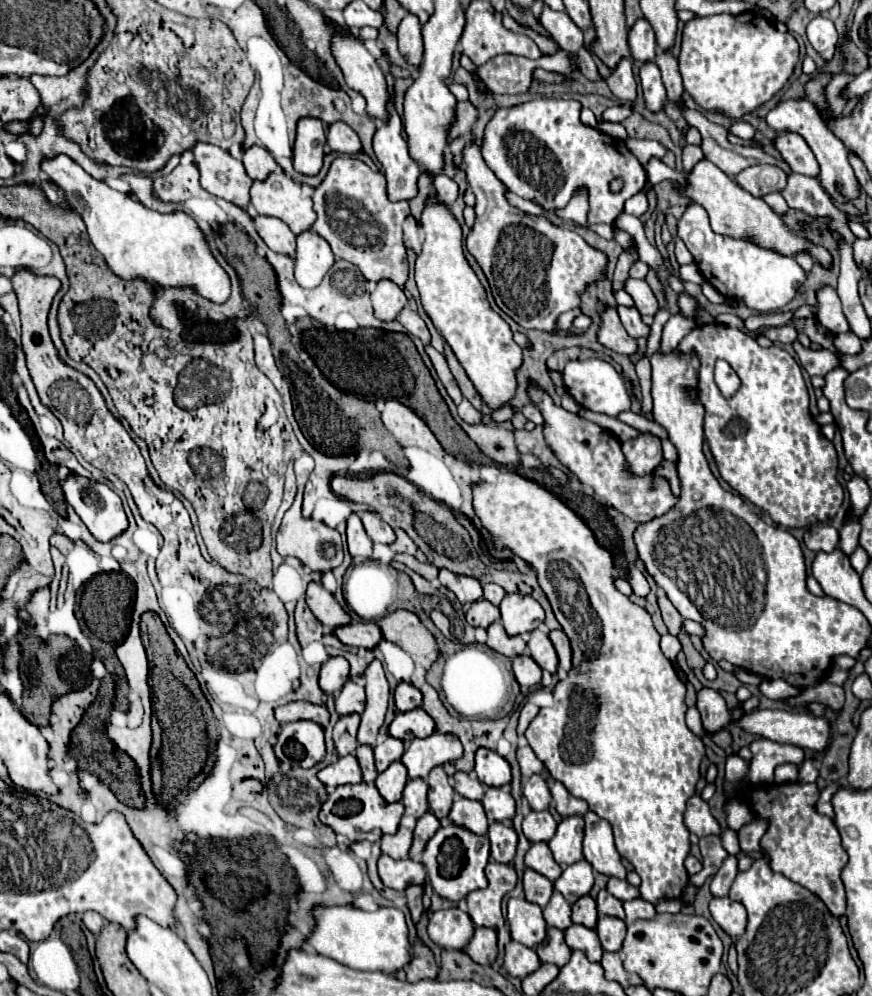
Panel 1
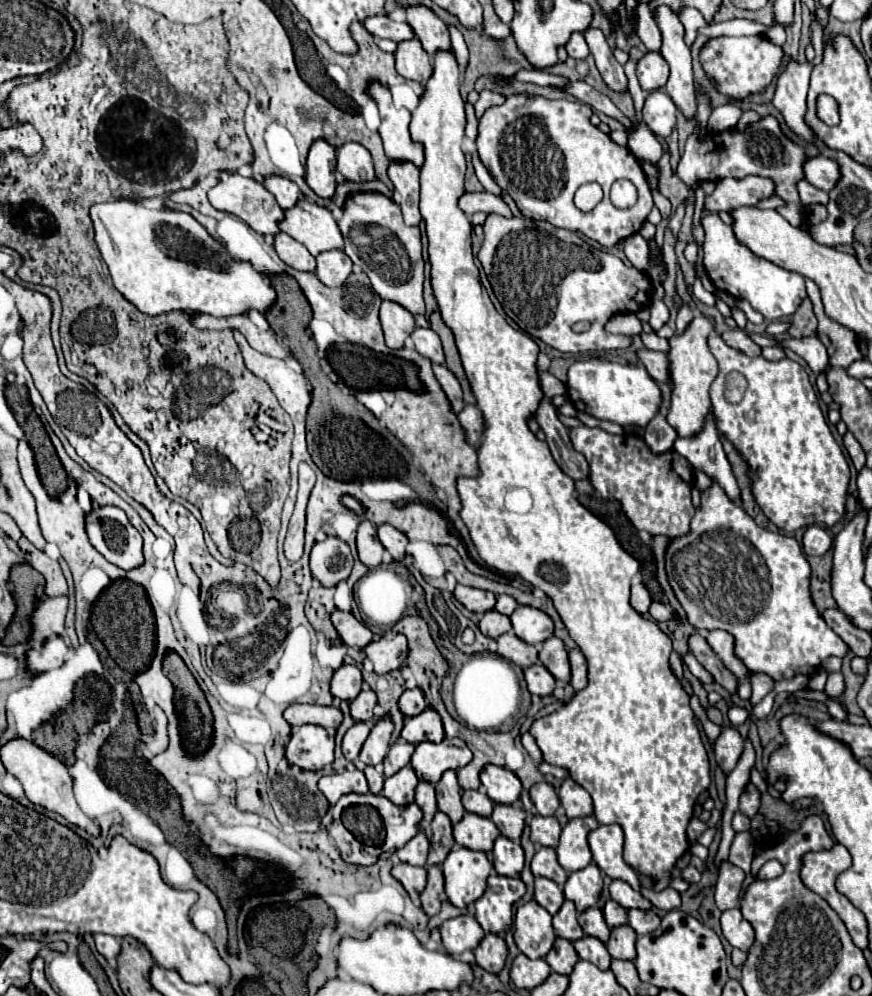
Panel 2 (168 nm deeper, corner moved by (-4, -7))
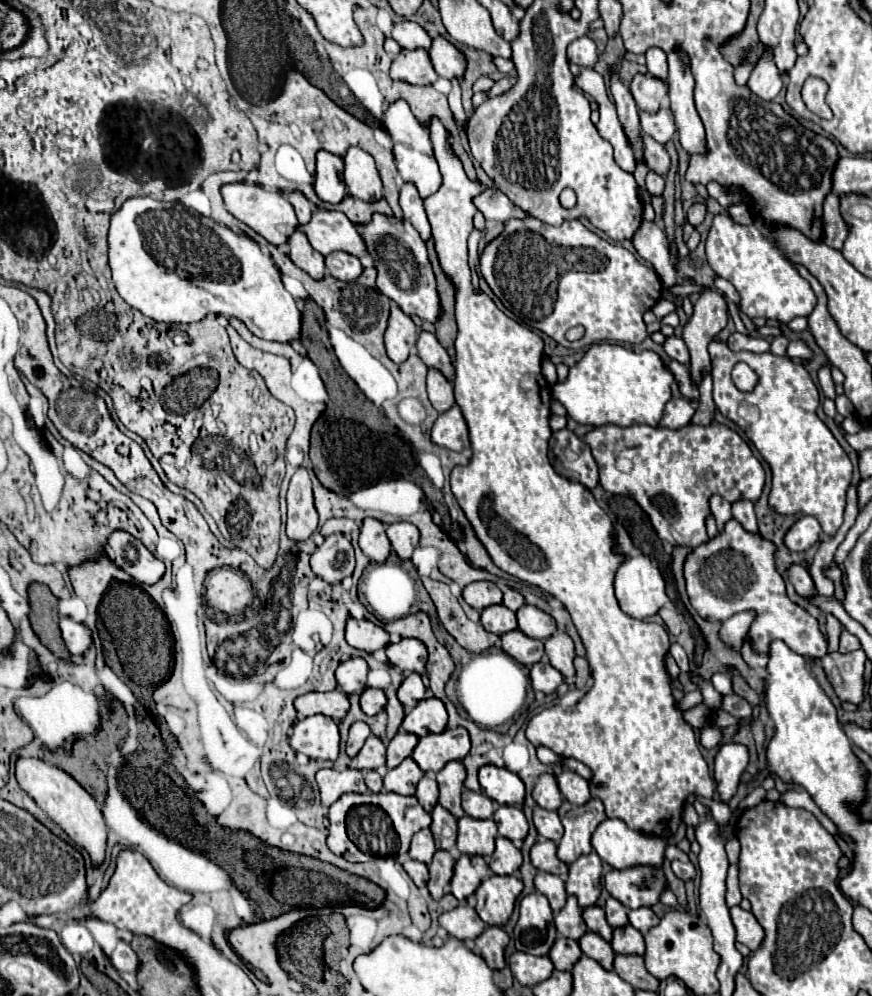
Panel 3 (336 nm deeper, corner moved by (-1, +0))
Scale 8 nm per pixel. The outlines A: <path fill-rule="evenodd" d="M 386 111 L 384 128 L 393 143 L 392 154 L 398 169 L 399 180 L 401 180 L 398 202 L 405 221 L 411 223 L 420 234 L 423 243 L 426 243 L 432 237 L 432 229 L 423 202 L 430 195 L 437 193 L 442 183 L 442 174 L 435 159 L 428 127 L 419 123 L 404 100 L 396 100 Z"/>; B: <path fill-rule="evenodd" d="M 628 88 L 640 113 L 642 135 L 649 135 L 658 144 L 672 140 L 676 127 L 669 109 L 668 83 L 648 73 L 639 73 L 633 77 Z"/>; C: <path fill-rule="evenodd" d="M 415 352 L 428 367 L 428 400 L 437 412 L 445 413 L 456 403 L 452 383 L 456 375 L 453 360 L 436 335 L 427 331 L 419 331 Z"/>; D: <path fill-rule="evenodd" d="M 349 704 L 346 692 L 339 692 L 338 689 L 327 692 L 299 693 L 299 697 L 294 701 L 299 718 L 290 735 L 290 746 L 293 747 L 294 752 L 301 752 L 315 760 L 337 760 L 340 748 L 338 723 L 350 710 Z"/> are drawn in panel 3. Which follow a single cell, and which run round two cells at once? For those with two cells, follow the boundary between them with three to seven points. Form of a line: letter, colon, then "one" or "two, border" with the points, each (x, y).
A: two, border (401, 182), (409, 181), (423, 201)
B: two, border (668, 107), (662, 106), (655, 112), (644, 111), (640, 113)
C: two, border (428, 368), (434, 367), (438, 369), (451, 381)
D: two, border (299, 718), (314, 713), (322, 713), (329, 715), (337, 723)

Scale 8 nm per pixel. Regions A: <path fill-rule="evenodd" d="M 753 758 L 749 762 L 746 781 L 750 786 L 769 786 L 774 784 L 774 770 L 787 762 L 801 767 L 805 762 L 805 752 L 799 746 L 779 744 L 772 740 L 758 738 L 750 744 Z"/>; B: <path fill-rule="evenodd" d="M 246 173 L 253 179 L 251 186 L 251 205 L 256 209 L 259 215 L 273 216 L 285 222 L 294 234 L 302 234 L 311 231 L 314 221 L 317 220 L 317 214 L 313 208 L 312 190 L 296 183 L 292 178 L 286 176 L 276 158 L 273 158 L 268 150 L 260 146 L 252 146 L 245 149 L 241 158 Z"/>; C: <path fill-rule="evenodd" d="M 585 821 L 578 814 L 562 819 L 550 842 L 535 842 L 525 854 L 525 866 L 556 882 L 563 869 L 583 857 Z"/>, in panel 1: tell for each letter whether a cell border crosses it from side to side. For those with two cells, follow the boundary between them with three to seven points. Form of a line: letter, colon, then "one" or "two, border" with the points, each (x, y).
A: one
B: two, border (279, 169), (272, 171), (262, 181), (258, 179), (253, 181)
C: two, border (548, 843), (547, 845), (553, 859), (562, 869)

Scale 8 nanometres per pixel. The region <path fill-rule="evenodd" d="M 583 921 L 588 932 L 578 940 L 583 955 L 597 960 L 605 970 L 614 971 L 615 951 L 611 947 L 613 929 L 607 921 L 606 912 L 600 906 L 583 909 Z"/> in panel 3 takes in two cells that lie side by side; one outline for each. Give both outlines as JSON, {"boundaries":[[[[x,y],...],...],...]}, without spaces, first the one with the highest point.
{"boundaries":[[[[589,906],[583,909],[583,921],[588,928],[588,931],[595,932],[602,936],[605,941],[611,943],[613,929],[607,921],[606,912],[600,906]]],[[[588,931],[578,940],[583,955],[597,960],[605,970],[614,971],[615,951],[610,942],[605,941],[602,936]]]]}

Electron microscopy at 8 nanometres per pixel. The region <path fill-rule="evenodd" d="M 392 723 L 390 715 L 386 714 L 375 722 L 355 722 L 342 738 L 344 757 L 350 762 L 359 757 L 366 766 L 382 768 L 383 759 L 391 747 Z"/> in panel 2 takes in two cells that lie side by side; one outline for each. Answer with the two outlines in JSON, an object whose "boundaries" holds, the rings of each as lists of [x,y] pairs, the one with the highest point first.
{"boundaries":[[[[383,714],[381,719],[373,722],[372,730],[363,743],[359,759],[364,765],[382,768],[383,759],[391,747],[391,736],[394,729],[390,715]]],[[[373,720],[355,722],[346,731],[342,738],[342,753],[344,757],[350,762],[353,762],[359,757],[360,751],[362,750],[363,743],[368,738],[370,730],[372,730]]]]}

